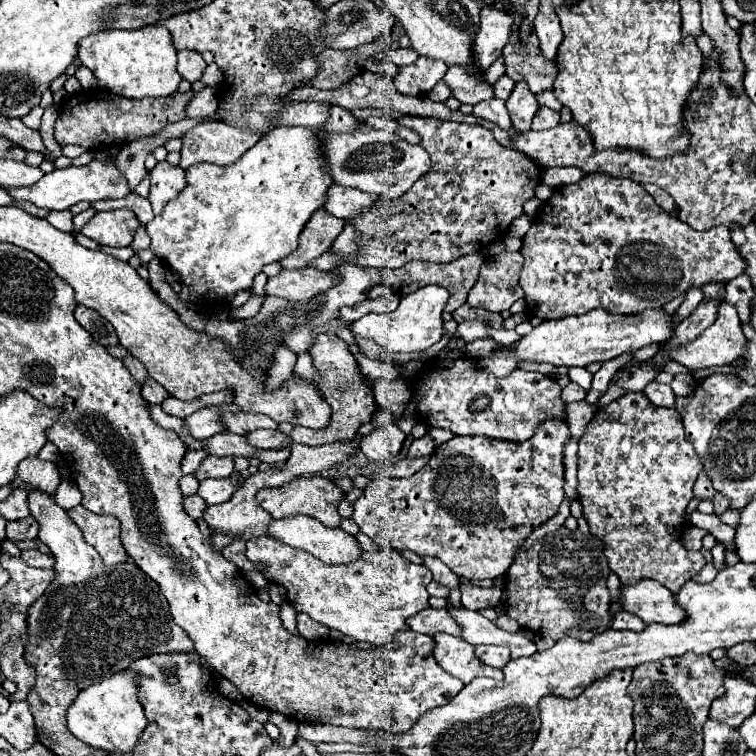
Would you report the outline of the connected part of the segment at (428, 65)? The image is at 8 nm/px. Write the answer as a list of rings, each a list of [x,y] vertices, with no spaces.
[[[419,57],[415,63],[405,65],[399,69],[399,77],[395,77],[395,85],[403,95],[413,95],[413,97],[423,97],[427,95],[439,79],[447,73],[449,65],[437,59],[429,57]]]

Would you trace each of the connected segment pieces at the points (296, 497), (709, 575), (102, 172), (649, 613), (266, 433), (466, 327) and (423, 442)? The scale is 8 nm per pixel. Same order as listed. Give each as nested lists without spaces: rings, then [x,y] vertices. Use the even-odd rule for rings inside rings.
[[[319,475],[315,477],[299,477],[291,481],[289,485],[283,487],[273,487],[273,489],[259,489],[257,493],[257,503],[269,511],[275,519],[283,517],[293,517],[293,515],[307,515],[319,519],[325,527],[339,527],[339,513],[337,513],[337,501],[343,499],[343,491],[329,479],[323,479]]]
[[[701,549],[701,553],[707,557],[707,565],[705,565],[703,571],[699,571],[699,573],[693,577],[693,581],[695,581],[695,583],[711,583],[711,581],[715,579],[717,571],[715,571],[715,567],[713,567],[713,563],[711,563],[711,553],[709,553],[707,549]]]
[[[91,161],[85,167],[67,167],[67,169],[55,169],[47,175],[43,175],[35,185],[29,187],[5,187],[5,191],[11,195],[13,201],[29,201],[37,207],[45,207],[51,211],[65,211],[71,205],[79,201],[99,201],[99,199],[119,199],[129,193],[127,181],[123,181],[123,175],[115,169],[113,163],[101,163]]]
[[[643,579],[631,587],[621,587],[621,603],[623,609],[635,613],[645,623],[677,625],[687,617],[677,605],[675,595],[651,579]]]
[[[257,429],[245,435],[245,439],[255,445],[257,449],[281,449],[283,441],[287,441],[287,435],[279,431],[269,431],[269,429]]]
[[[465,321],[465,323],[459,323],[459,333],[461,333],[461,339],[465,341],[465,343],[471,343],[471,341],[475,341],[475,339],[485,339],[485,337],[491,337],[489,335],[489,331],[487,331],[487,327],[489,327],[489,321]]]
[[[427,433],[427,435],[423,435],[421,439],[415,439],[415,441],[411,443],[407,457],[423,457],[423,455],[431,455],[433,451],[435,451],[435,441],[433,441],[433,437]]]

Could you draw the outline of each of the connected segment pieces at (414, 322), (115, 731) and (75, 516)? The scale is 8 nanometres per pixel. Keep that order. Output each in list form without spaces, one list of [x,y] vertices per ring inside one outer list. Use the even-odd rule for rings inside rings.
[[[425,285],[411,295],[405,295],[399,307],[391,313],[369,313],[351,325],[353,335],[367,337],[391,353],[413,353],[435,345],[443,337],[441,313],[449,299],[449,291],[439,285]]]
[[[125,669],[109,679],[103,679],[87,689],[83,689],[73,705],[67,709],[67,727],[83,743],[109,753],[131,753],[139,735],[143,733],[147,719],[143,707],[137,699],[139,677]]]
[[[77,505],[77,507],[69,509],[67,513],[81,529],[85,541],[97,549],[97,553],[101,555],[105,565],[125,563],[129,559],[127,551],[121,545],[121,539],[119,539],[121,525],[115,517],[95,515],[95,513],[87,511],[83,505]]]

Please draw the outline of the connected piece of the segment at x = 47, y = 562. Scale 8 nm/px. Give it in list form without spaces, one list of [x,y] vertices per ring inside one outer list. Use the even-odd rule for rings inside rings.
[[[31,549],[31,551],[23,551],[21,553],[21,559],[31,565],[31,567],[43,567],[43,569],[53,569],[53,557],[47,555],[47,553],[41,553],[37,549]]]

